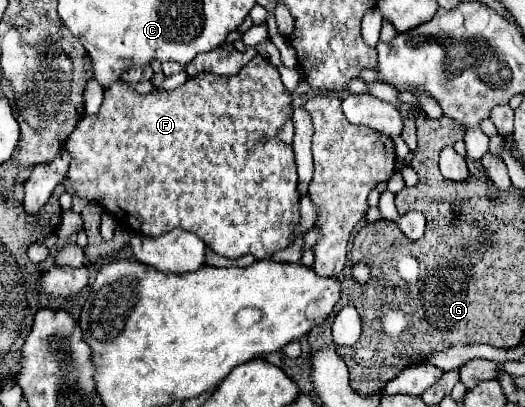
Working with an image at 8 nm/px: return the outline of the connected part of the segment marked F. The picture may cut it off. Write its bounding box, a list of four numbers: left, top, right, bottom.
[66,56,300,260]

